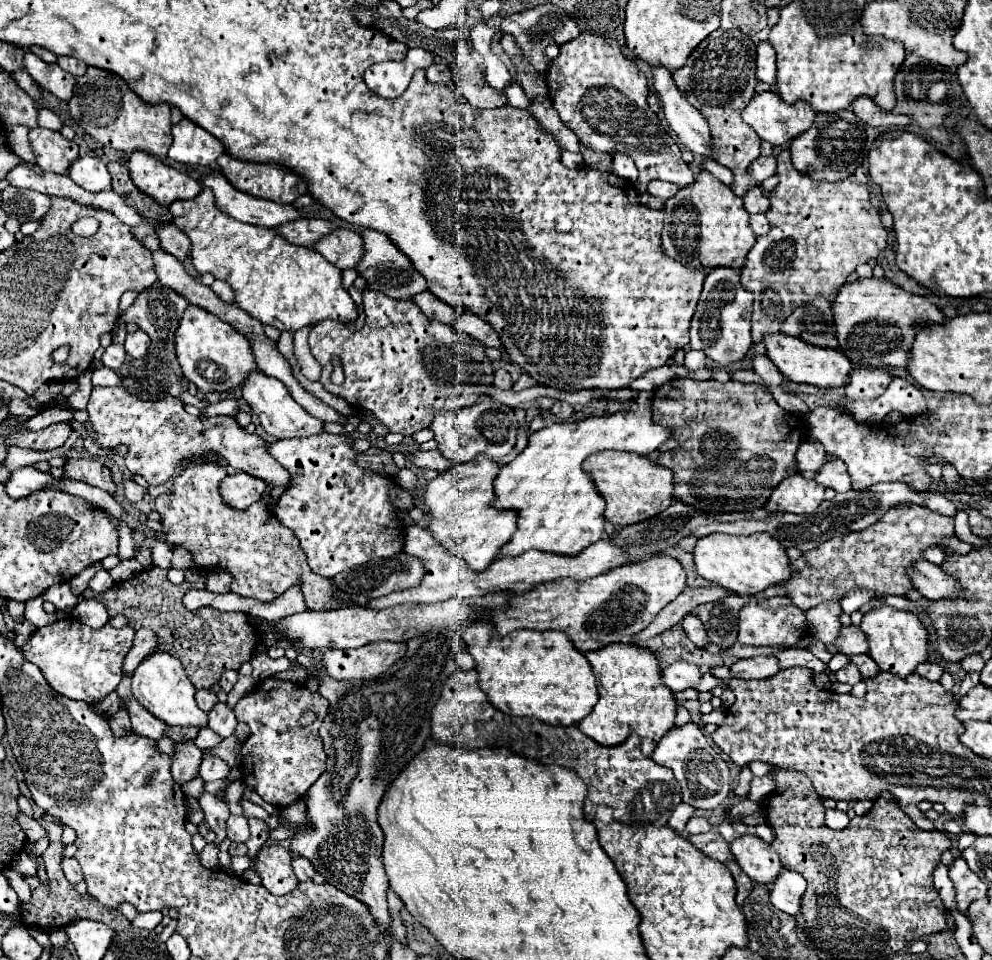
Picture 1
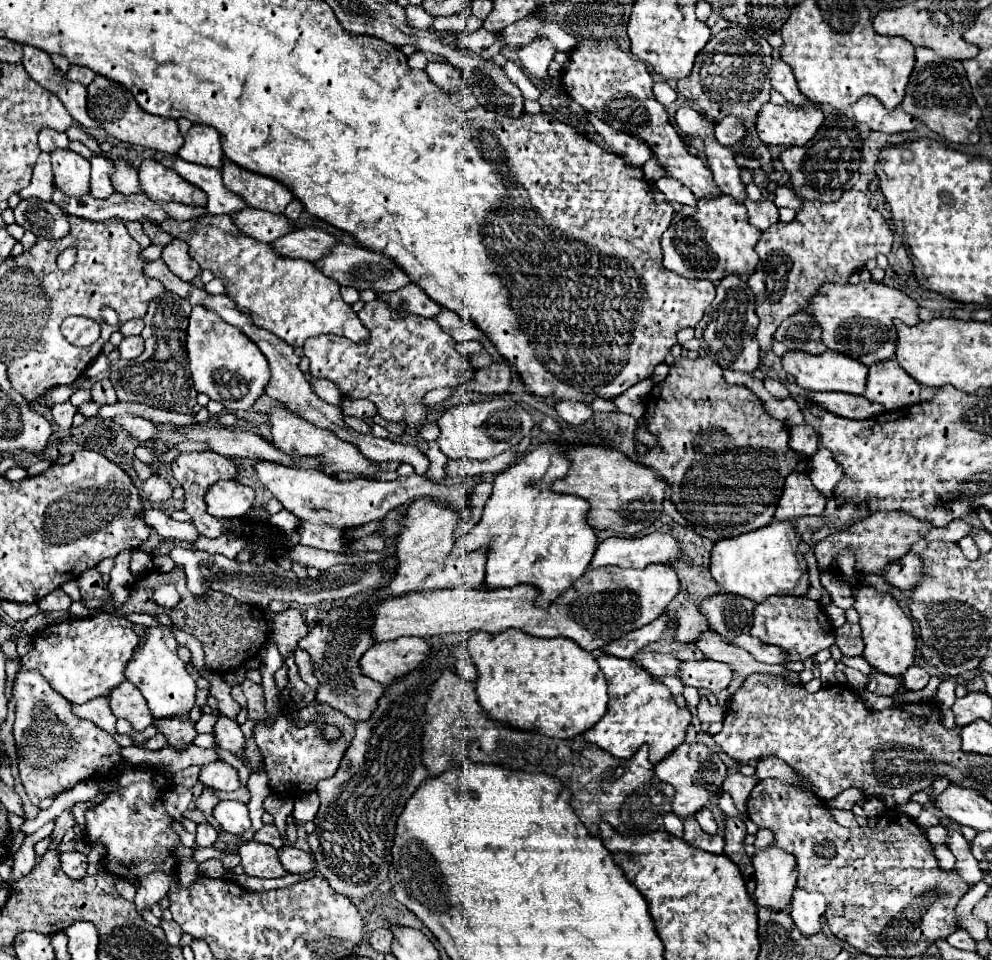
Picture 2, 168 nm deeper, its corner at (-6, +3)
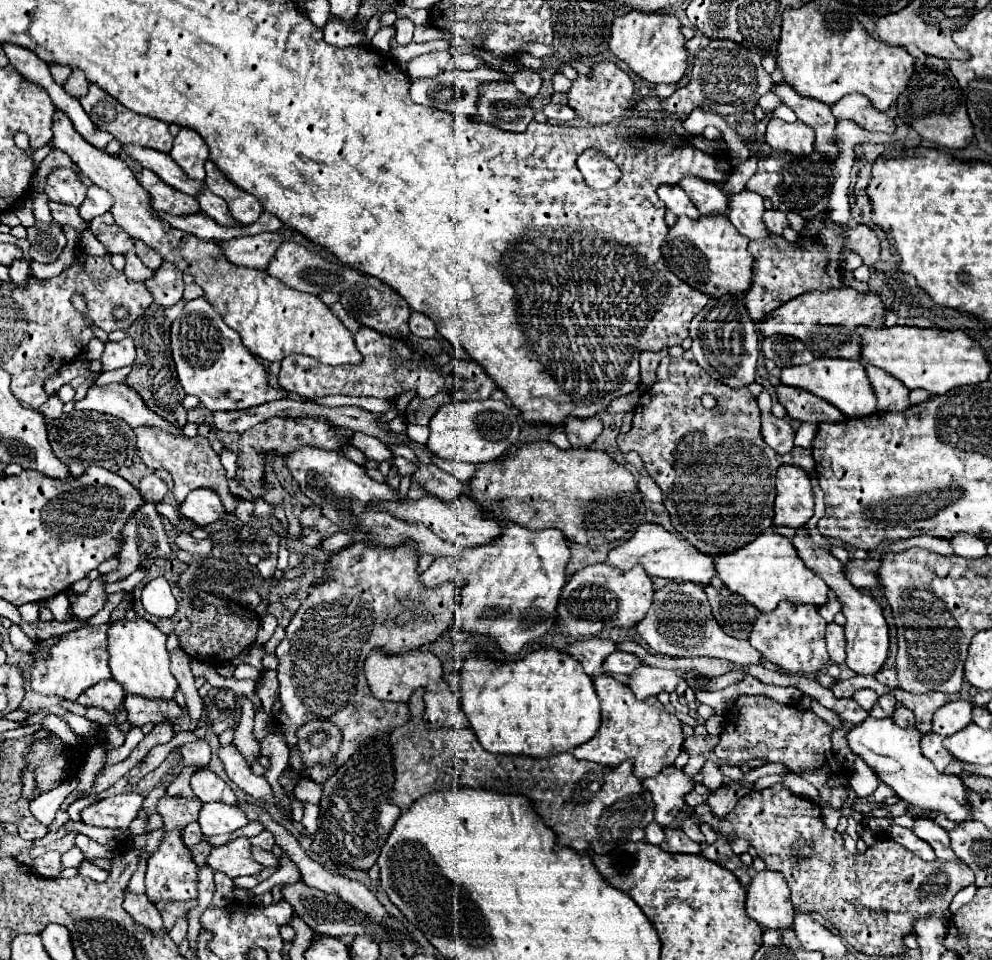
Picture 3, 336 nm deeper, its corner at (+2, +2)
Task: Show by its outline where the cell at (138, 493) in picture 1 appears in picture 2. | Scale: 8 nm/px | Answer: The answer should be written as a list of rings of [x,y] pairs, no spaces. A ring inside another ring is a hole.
[[[151,476],[143,482],[143,490],[141,496],[149,502],[163,502],[171,498],[171,484],[165,478],[159,476]]]

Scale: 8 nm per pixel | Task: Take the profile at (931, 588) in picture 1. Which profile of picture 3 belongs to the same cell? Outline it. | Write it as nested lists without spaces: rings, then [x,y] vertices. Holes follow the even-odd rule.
[[[851,559],[843,565],[845,577],[851,581],[853,587],[877,587],[877,559]]]

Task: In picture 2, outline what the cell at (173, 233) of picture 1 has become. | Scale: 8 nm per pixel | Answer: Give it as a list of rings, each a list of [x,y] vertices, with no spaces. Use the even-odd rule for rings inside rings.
[[[173,238],[173,242],[163,248],[161,258],[171,268],[173,274],[181,276],[181,280],[187,280],[187,282],[191,282],[201,270],[199,264],[189,256],[189,248],[185,246],[185,242],[177,238]]]

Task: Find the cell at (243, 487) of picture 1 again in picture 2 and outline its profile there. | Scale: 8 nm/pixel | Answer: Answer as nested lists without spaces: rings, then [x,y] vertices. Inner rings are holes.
[[[239,480],[217,482],[209,488],[205,502],[209,514],[217,518],[239,518],[245,516],[255,500],[255,490],[241,484]]]

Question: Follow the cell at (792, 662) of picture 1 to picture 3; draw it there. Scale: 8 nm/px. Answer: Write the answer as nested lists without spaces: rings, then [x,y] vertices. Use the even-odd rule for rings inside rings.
[[[671,581],[661,589],[655,589],[653,605],[647,611],[645,619],[637,625],[637,633],[657,655],[669,655],[669,657],[705,655],[705,657],[729,659],[739,665],[753,665],[761,661],[761,653],[757,653],[757,649],[753,649],[749,641],[739,641],[721,631],[711,613],[703,587],[695,583]]]

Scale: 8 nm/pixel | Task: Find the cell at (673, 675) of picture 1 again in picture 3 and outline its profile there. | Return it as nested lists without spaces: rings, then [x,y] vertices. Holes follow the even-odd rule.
[[[613,651],[603,661],[603,671],[605,673],[623,673],[623,675],[629,675],[637,667],[641,667],[641,661],[635,655],[623,653],[623,651]]]

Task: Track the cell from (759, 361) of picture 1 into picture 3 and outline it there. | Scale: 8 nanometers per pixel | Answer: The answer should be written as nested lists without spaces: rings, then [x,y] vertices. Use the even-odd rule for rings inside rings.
[[[819,215],[815,219],[809,219],[805,231],[797,239],[797,243],[787,243],[783,237],[777,237],[777,235],[761,239],[759,243],[751,241],[749,253],[755,257],[755,269],[753,269],[753,285],[745,293],[745,305],[747,305],[747,311],[753,319],[753,323],[759,325],[759,321],[765,315],[769,315],[773,309],[781,307],[783,303],[787,303],[793,297],[799,297],[809,291],[829,291],[829,289],[841,287],[843,283],[839,279],[839,273],[841,273],[841,247],[843,245],[847,245],[851,251],[861,255],[863,265],[873,265],[879,259],[879,239],[873,229],[869,229],[867,225],[857,225],[857,227],[847,227],[847,231],[843,233],[843,229],[839,225],[835,225],[827,215]]]

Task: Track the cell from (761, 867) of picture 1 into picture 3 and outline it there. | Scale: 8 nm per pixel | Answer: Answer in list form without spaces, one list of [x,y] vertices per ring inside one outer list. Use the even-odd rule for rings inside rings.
[[[761,871],[747,889],[747,913],[763,929],[791,929],[795,909],[789,899],[785,877],[775,871]]]

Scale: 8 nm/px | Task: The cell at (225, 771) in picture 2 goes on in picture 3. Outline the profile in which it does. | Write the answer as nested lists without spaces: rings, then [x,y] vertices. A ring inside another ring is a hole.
[[[197,769],[197,773],[191,777],[191,789],[201,803],[219,801],[233,805],[237,799],[233,789],[209,769]]]

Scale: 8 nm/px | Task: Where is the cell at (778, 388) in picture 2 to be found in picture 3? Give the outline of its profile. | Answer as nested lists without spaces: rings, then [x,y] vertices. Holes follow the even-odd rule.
[[[763,391],[757,397],[757,403],[761,410],[761,435],[765,439],[765,443],[775,449],[779,455],[785,455],[793,449],[793,439],[795,439],[795,431],[791,429],[791,425],[787,421],[781,421],[777,417],[771,415],[771,406],[773,401],[770,393]]]

